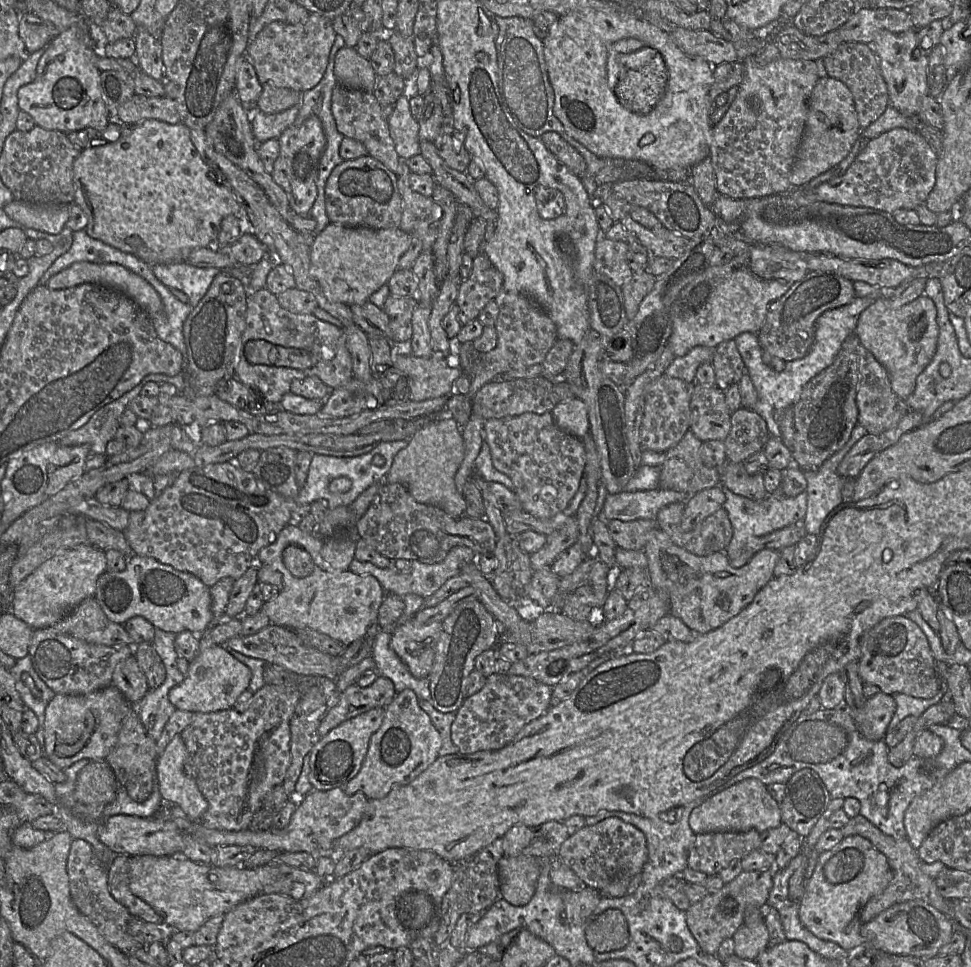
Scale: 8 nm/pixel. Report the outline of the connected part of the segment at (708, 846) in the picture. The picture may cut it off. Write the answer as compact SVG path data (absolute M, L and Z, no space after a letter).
M751 829L746 832L726 831L697 834L694 845L688 852L687 866L692 870L716 876L733 860L742 860L760 846L760 832Z

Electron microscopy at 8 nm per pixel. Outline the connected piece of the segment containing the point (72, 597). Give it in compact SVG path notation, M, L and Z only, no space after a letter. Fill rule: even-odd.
M91 544L59 551L12 590L9 610L31 628L48 628L86 598L94 597L98 578L107 571L105 552Z

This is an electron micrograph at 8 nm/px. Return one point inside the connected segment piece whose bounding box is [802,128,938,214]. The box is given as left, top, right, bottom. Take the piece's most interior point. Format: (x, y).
(896, 170)

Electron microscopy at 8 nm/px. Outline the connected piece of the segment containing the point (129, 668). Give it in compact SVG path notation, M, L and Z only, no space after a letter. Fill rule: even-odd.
M135 655L117 664L112 676L112 685L119 689L131 704L138 702L147 694L147 679Z

